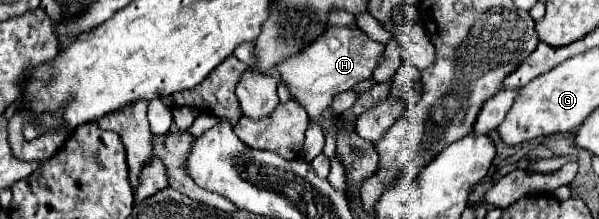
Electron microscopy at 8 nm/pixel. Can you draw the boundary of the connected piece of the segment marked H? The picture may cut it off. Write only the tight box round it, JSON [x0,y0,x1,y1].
[275,26,385,162]

